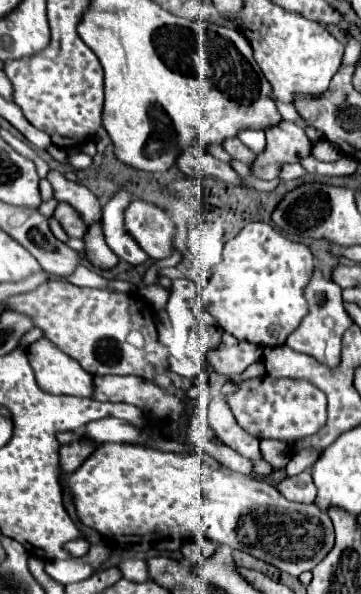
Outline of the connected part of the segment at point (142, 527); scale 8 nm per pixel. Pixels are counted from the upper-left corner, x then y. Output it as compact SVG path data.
M100 444L78 470L68 476L62 474L60 484L62 488L68 488L76 516L84 526L94 528L104 534L104 538L122 544L134 542L136 538L144 538L148 534L176 534L180 538L206 536L230 546L232 550L248 552L250 556L292 576L312 572L334 546L332 520L326 512L316 508L316 504L290 502L272 484L232 472L202 450L180 454L162 452L142 444Z

